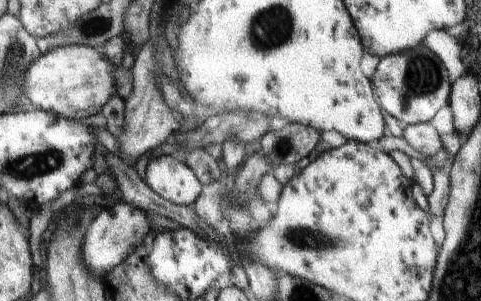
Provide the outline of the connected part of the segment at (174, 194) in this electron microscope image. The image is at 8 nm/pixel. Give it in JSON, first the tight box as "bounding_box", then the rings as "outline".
{"bounding_box":[144,151,204,206],"outline":[[[168,151],[148,162],[144,181],[153,192],[176,205],[191,206],[204,187],[195,173],[186,164],[171,157]]]}

